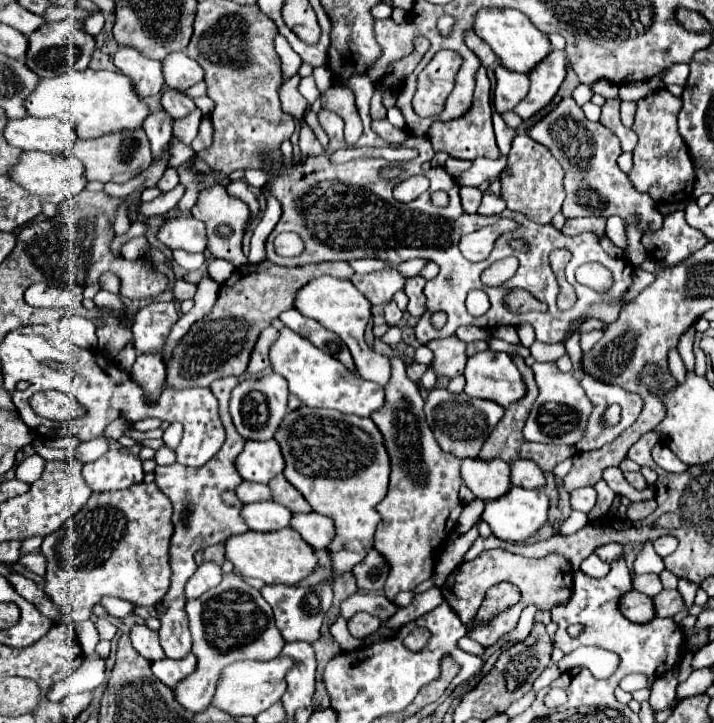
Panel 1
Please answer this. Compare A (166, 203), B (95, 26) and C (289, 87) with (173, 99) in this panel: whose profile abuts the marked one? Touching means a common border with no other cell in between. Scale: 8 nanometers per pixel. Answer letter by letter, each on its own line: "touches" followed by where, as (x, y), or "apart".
A: apart
B: apart
C: apart

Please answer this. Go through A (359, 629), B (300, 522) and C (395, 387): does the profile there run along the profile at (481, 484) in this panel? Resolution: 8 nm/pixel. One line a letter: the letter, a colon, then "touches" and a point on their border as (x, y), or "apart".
A: apart
B: apart
C: touches (459, 472)

